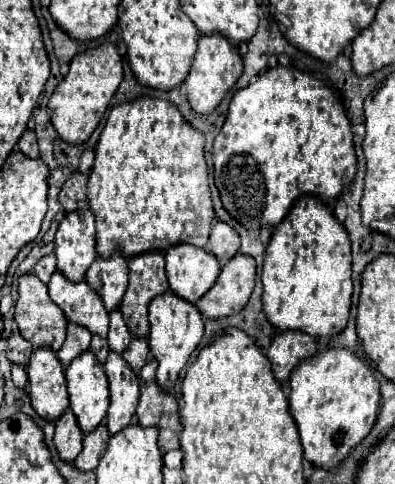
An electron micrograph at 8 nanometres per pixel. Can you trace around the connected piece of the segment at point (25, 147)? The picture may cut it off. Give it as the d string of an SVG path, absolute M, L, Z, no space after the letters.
M27 130L21 140L19 140L19 148L23 154L27 154L29 158L37 158L39 156L39 148L37 148L37 136L33 130Z

